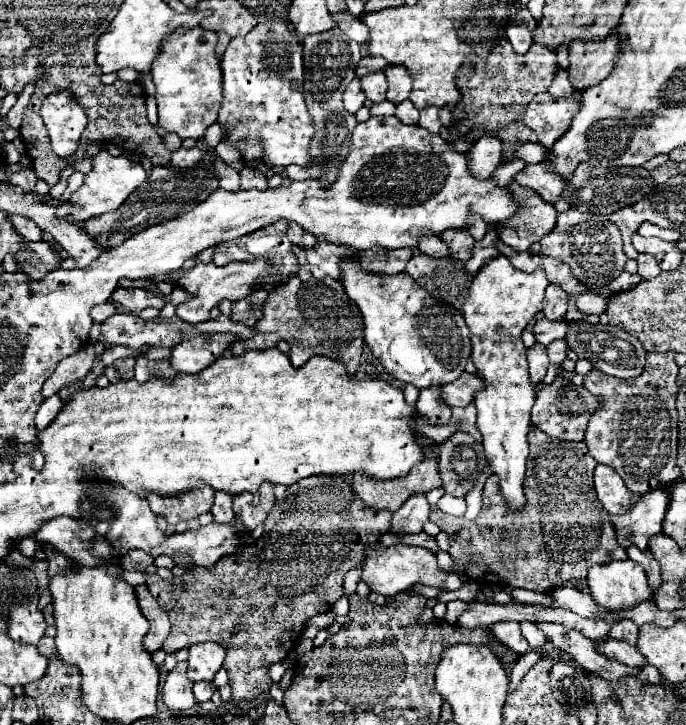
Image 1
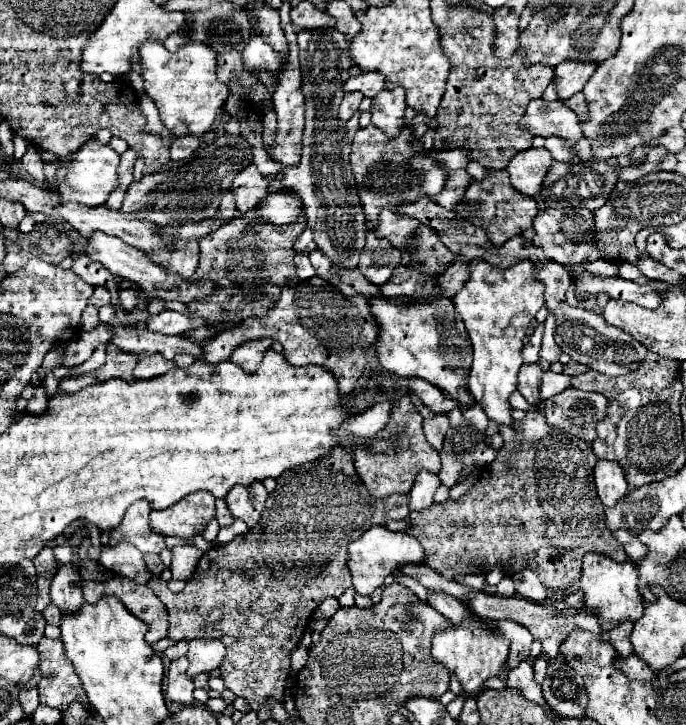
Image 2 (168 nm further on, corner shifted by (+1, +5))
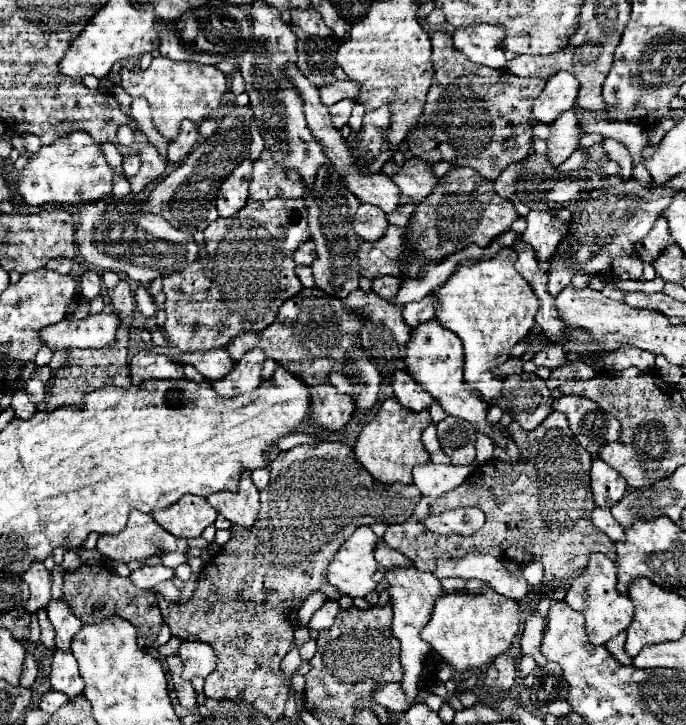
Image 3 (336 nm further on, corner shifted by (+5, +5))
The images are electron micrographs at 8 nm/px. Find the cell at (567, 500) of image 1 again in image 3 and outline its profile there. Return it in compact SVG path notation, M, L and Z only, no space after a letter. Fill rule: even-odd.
M554 411L534 431L522 431L518 423L512 423L510 435L514 435L514 441L522 451L522 461L514 465L506 465L502 461L488 461L484 465L478 465L472 471L470 479L466 479L454 491L436 499L422 497L412 519L402 525L388 525L382 539L390 547L398 549L402 555L412 559L414 567L422 571L432 571L436 557L442 555L442 551L450 551L450 555L464 555L466 551L490 553L496 559L508 559L520 565L542 561L544 583L564 583L580 575L588 563L588 555L592 553L604 553L614 561L614 543L602 531L598 531L590 519L590 513L596 507L588 475L592 457L580 445L576 445L566 415ZM520 463L526 463L524 467L528 467L528 471L532 471L534 475L522 471L518 467ZM454 507L480 507L486 515L484 527L472 537L442 537L422 525L424 517Z

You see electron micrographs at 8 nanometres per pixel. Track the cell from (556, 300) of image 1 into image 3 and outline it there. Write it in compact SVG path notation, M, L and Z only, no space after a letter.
M560 345L548 347L548 349L542 351L542 353L536 353L536 355L532 357L532 361L534 361L536 365L548 367L548 369L558 369L558 367L562 367L562 365L568 363L568 359L566 359L566 351L564 351Z

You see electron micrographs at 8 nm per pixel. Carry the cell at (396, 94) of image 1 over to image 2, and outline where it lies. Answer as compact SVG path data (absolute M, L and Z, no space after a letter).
M398 85L394 89L384 89L372 99L372 123L386 131L386 135L394 137L398 135L400 127L404 125L404 109L406 109L406 99L404 99L404 89Z

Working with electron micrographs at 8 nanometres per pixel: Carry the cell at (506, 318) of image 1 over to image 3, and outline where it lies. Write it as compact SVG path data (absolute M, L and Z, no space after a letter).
M504 247L496 257L474 265L458 265L450 279L432 291L436 297L436 319L442 327L454 331L464 345L464 379L470 389L476 389L490 405L502 393L504 379L492 375L492 369L508 361L510 349L534 329L538 299L522 275L514 269L516 255Z

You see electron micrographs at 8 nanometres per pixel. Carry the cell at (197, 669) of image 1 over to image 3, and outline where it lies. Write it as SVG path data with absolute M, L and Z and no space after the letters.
M184 641L178 655L184 663L182 679L186 679L186 681L190 681L194 677L206 679L216 667L214 649L206 643L200 643L200 641Z

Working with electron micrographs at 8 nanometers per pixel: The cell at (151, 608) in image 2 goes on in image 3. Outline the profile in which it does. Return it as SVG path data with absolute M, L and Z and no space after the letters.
M80 565L74 573L64 573L64 597L62 597L72 613L86 625L100 623L106 617L118 615L130 621L138 631L138 647L142 651L150 649L152 643L158 637L158 631L162 627L162 615L158 609L156 595L152 591L142 591L134 587L134 583L128 577L120 577L106 569L104 565Z

